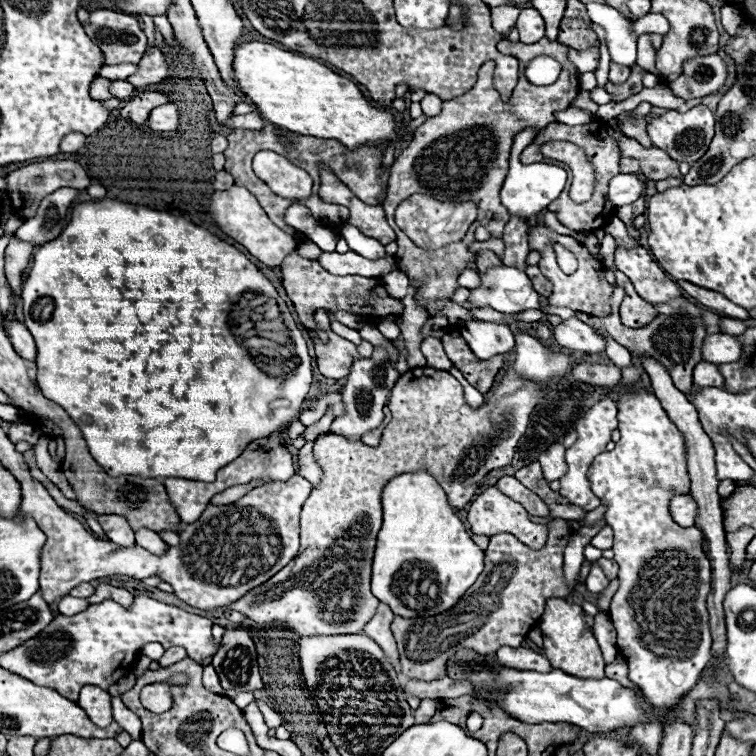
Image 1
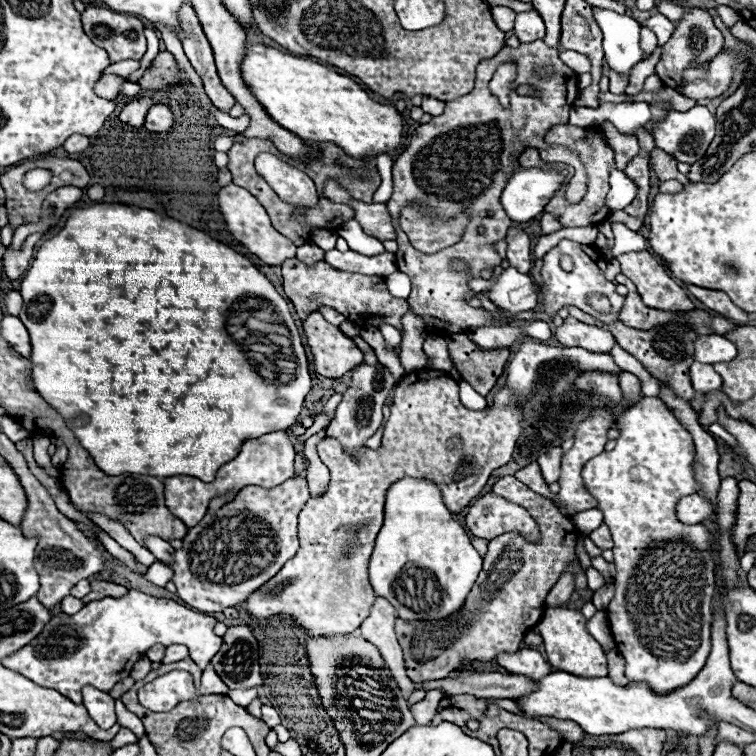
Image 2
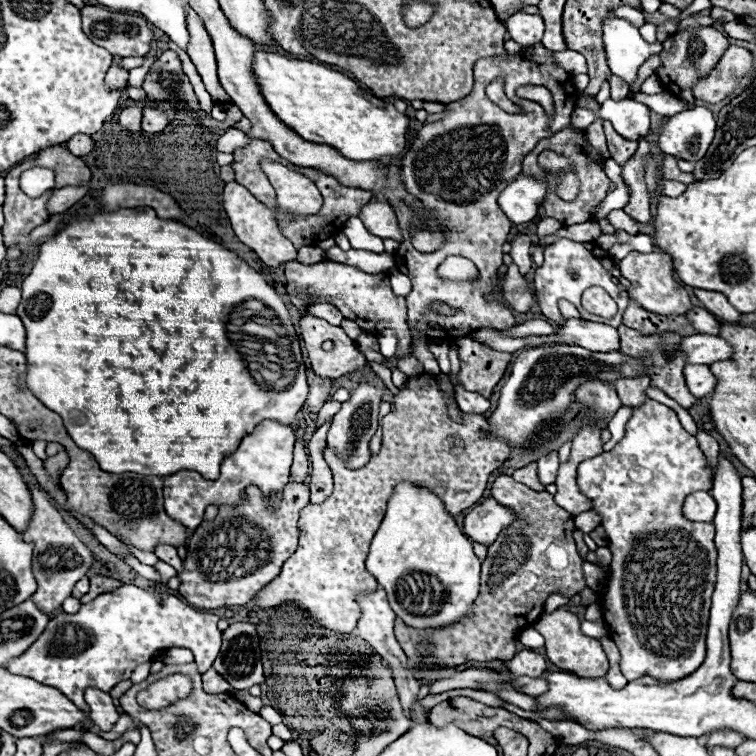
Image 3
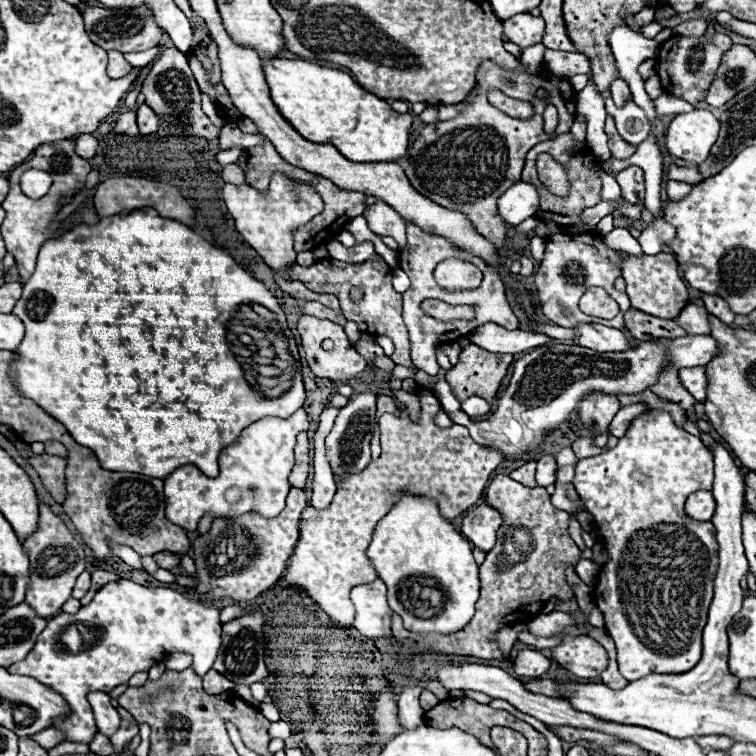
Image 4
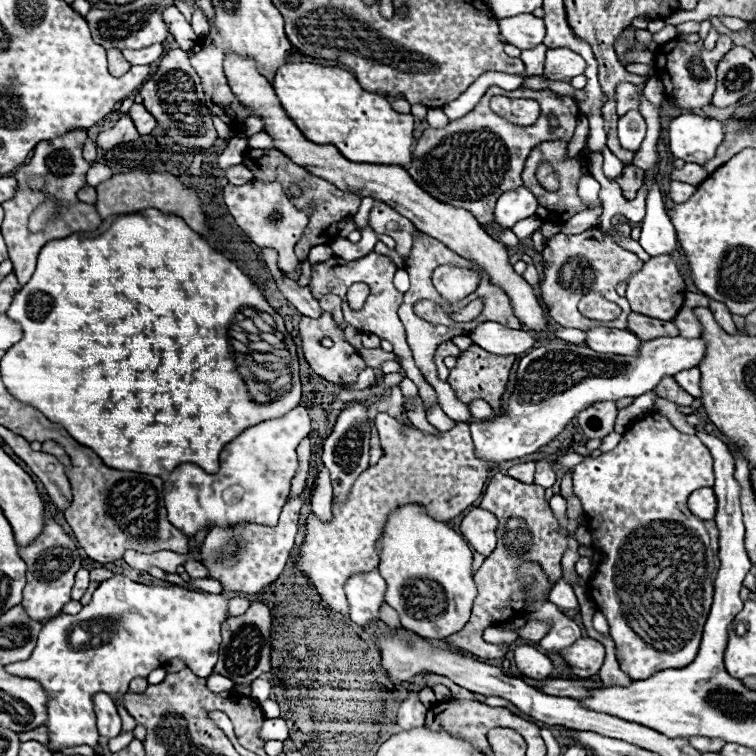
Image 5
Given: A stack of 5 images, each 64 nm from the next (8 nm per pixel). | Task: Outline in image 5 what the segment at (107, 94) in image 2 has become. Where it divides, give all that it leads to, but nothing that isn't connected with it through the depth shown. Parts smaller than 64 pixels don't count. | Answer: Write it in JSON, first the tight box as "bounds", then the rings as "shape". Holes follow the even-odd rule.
{"bounds":[108,48,130,76],"shape":[[[118,48],[108,50],[108,70],[110,70],[112,76],[122,76],[130,70],[130,62],[124,60],[124,56]]]}

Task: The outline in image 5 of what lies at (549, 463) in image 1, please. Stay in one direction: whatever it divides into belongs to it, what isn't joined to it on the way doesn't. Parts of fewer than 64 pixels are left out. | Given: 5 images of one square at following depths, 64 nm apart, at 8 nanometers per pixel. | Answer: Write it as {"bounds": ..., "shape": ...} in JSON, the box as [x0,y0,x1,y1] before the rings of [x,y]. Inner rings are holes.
{"bounds":[534,460,556,488],"shape":[[[546,460],[536,462],[536,476],[534,476],[534,484],[542,486],[542,488],[550,488],[556,482],[556,474],[552,470],[552,466]]]}

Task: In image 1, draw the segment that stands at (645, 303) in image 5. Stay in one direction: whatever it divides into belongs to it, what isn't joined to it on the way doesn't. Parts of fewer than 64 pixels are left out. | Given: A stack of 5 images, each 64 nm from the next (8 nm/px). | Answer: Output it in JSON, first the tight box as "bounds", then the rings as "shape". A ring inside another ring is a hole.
{"bounds":[616,248,682,304],"shape":[[[646,248],[616,250],[616,266],[632,280],[636,292],[650,304],[666,304],[682,298],[678,284],[668,278]]]}

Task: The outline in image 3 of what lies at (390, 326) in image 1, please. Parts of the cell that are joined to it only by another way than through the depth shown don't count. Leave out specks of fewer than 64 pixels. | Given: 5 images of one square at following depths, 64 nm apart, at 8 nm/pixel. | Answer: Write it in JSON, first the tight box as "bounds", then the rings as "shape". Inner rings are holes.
{"bounds":[378,330,398,358],"shape":[[[384,330],[384,332],[380,334],[378,342],[380,342],[380,352],[382,352],[386,358],[392,358],[394,352],[396,352],[396,344],[398,344],[396,336],[394,336],[390,330]]]}

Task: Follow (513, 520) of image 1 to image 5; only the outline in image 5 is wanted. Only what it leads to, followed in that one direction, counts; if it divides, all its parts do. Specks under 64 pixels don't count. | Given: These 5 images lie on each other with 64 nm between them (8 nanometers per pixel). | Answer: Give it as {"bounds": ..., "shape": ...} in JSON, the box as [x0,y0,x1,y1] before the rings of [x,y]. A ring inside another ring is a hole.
{"bounds":[460,508,498,556],"shape":[[[474,508],[464,516],[460,524],[460,532],[478,554],[488,556],[496,546],[496,534],[494,534],[496,526],[498,526],[498,520],[492,512]]]}

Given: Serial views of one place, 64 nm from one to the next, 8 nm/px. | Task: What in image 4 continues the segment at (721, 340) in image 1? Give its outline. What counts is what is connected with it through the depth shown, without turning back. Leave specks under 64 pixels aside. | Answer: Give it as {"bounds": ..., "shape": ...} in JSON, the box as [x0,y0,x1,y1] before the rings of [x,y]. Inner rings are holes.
{"bounds":[434,336,718,458],"shape":[[[682,336],[662,342],[640,342],[634,350],[604,354],[576,344],[540,346],[514,362],[514,374],[508,388],[500,396],[498,410],[482,422],[471,422],[470,417],[461,411],[461,404],[445,377],[435,384],[434,390],[452,422],[466,426],[474,442],[482,444],[484,448],[500,450],[504,458],[516,458],[538,448],[538,444],[542,444],[548,434],[558,430],[558,426],[570,418],[586,394],[640,394],[656,384],[658,374],[666,366],[676,370],[704,366],[710,362],[710,358],[716,356],[716,352],[718,344],[710,336]]]}

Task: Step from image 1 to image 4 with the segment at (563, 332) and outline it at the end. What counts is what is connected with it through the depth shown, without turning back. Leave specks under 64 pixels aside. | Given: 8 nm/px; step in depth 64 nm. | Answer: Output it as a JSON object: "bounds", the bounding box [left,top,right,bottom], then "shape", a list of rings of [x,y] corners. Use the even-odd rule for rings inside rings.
{"bounds":[574,324,630,352],"shape":[[[580,324],[574,328],[578,346],[596,350],[596,352],[626,352],[630,350],[630,338],[624,336],[618,328],[608,328],[602,324]]]}

